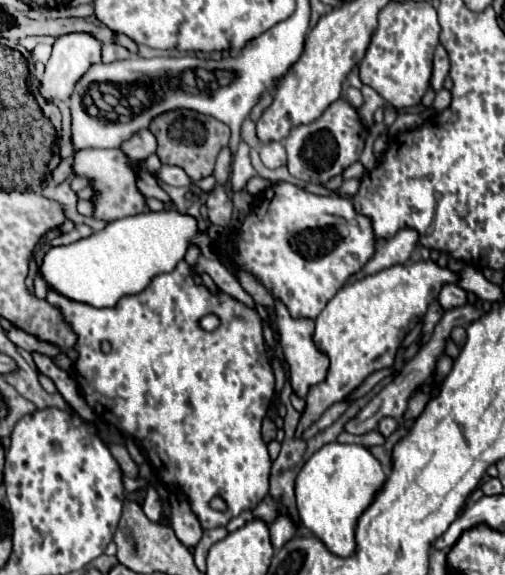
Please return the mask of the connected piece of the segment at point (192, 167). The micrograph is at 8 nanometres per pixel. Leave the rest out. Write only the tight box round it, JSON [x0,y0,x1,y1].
[149,110,229,182]

